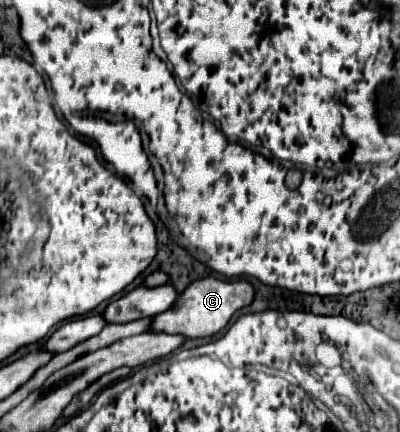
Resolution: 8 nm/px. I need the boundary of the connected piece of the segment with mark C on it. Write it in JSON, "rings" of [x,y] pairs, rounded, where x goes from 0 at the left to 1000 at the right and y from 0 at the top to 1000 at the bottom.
{"rings":[[[505,644],[480,653],[435,699],[435,708],[425,718],[415,718],[410,727],[395,727],[380,745],[380,769],[400,764],[415,773],[455,773],[465,782],[515,782],[515,778],[535,778],[550,764],[565,759],[565,750],[575,745],[575,736],[610,708],[630,704],[635,694],[635,667],[620,648],[585,648],[585,653],[565,653],[550,644]]]}

